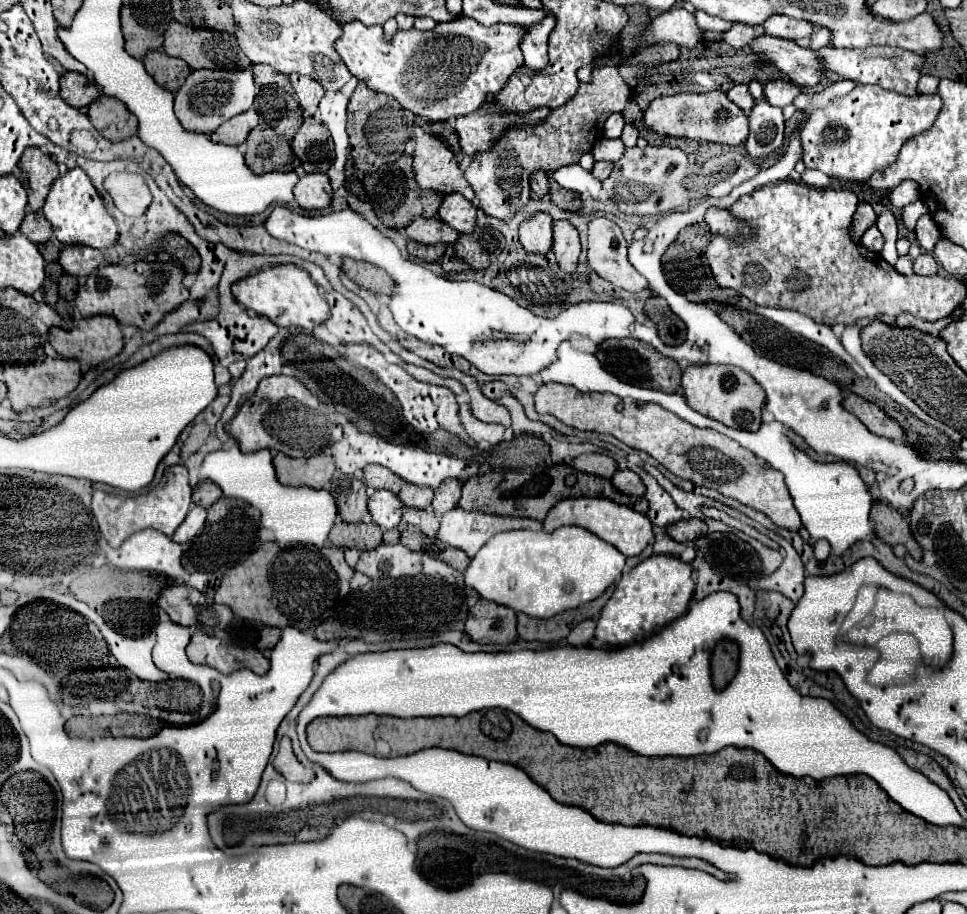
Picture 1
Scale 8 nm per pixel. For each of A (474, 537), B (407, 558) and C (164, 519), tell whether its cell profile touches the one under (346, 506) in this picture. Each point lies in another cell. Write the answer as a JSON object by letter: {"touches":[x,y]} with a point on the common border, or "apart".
{"A":"apart","B":"apart","C":"apart"}

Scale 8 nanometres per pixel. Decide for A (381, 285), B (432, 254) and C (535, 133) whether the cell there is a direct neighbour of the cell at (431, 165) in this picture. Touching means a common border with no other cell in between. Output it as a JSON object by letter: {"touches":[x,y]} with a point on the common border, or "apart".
{"A":"apart","B":"apart","C":{"touches":[468,183]}}

